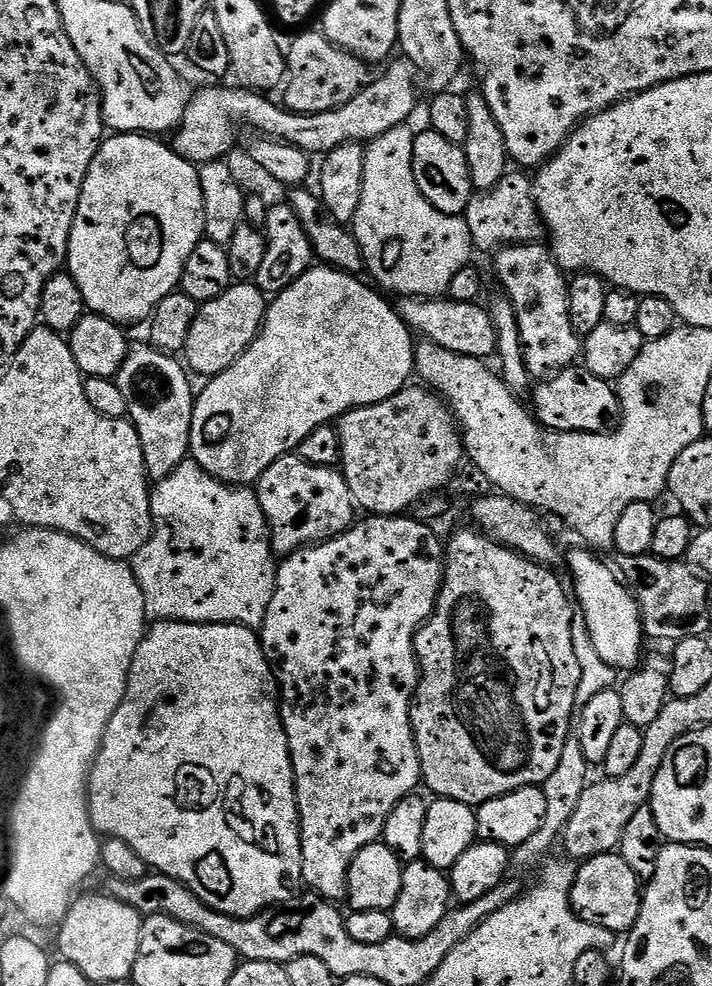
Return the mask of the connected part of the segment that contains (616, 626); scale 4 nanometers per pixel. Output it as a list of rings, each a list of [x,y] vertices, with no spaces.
[[[584,551],[588,552],[572,552],[568,556],[568,568],[572,571],[573,582],[576,583],[575,603],[588,623],[602,662],[617,670],[635,669],[641,663],[640,651],[646,645],[644,624],[640,621],[640,607],[629,592],[627,584],[622,582],[617,569],[613,565],[611,568],[610,565],[603,564],[600,561],[603,559],[595,551]]]

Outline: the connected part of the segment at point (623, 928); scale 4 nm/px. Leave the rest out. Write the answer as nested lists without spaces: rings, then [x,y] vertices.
[[[618,852],[592,856],[576,871],[571,906],[576,916],[613,934],[626,934],[636,925],[643,900],[642,882]]]

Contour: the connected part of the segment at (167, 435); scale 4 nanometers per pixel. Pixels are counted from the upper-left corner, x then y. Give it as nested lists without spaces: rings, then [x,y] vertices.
[[[144,342],[129,347],[120,373],[114,377],[118,390],[126,397],[127,419],[136,427],[149,481],[165,480],[183,460],[189,459],[196,402],[187,375],[185,365],[175,355],[159,352],[151,343]]]

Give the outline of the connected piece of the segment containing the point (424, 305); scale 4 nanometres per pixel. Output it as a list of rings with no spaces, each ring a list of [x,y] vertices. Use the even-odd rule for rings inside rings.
[[[404,298],[399,303],[398,311],[404,323],[413,333],[421,332],[425,341],[475,360],[484,360],[495,353],[496,331],[487,307],[476,302],[467,304],[451,298]]]

